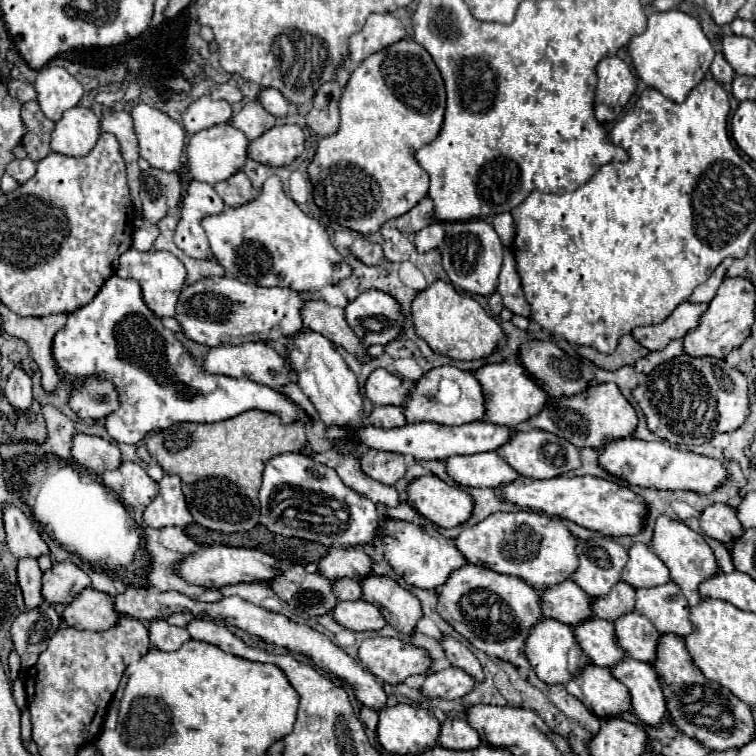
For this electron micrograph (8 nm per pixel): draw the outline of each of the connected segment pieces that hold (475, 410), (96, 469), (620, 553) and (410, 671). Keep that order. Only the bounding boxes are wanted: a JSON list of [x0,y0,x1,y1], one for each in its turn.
[[403,366,485,424],[71,432,121,474],[571,534,627,596],[359,636,433,684]]

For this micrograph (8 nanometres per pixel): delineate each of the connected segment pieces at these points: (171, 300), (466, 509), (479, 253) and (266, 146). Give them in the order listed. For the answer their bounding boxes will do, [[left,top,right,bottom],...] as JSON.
[[115,248,185,316],[405,474,473,528],[441,220,503,296],[249,124,303,166]]

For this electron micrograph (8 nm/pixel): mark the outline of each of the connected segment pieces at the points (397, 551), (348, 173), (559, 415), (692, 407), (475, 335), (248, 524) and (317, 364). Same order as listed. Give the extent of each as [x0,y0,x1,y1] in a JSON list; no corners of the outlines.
[[379,518,467,590],[307,38,445,234],[529,384,637,448],[631,354,749,446],[411,280,503,360],[145,410,307,532],[287,330,363,426]]

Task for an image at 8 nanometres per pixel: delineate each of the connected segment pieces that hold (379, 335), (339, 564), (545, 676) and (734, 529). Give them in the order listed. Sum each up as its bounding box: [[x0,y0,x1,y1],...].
[[345,290,403,346],[319,548,371,580],[523,618,589,684],[699,504,743,546]]

